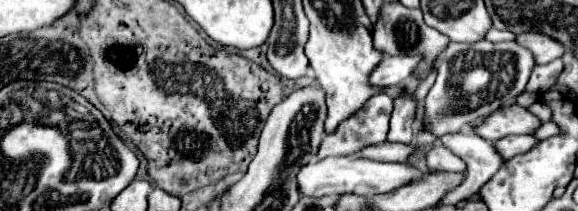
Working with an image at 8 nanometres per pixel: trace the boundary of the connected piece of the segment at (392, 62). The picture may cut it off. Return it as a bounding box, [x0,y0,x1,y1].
[369,55,423,87]

